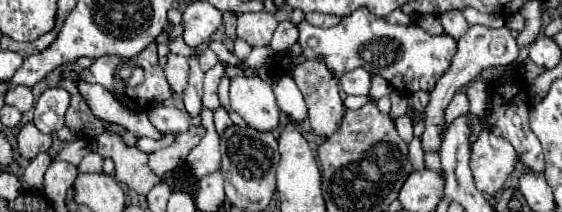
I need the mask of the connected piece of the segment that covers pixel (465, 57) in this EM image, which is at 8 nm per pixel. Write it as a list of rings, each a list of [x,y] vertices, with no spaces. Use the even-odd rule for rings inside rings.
[[[470,26],[470,30],[458,40],[456,46],[456,54],[452,58],[450,68],[444,72],[444,76],[436,82],[436,88],[430,92],[430,102],[424,110],[424,134],[422,134],[422,150],[424,152],[438,152],[440,150],[440,142],[442,142],[442,134],[446,128],[444,122],[444,110],[450,104],[452,96],[468,86],[478,74],[480,70],[486,68],[504,68],[510,66],[514,60],[518,58],[518,44],[516,40],[512,40],[510,30],[504,28],[488,28],[488,26]]]

